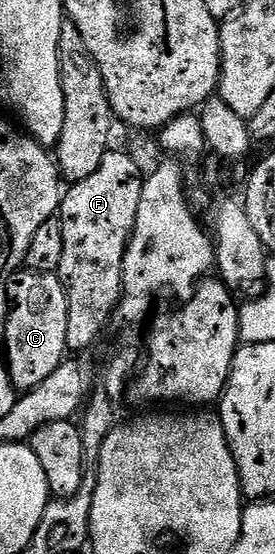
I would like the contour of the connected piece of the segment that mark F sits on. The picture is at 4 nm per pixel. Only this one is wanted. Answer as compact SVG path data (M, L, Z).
M109 149L105 153L105 157L101 157L101 166L95 170L90 177L85 177L85 181L77 181L70 184L62 192L59 200L59 209L57 218L61 221L61 233L65 236L65 253L61 253L61 265L57 272L61 285L67 294L67 328L65 329L65 337L67 338L67 350L71 353L79 353L75 351L87 351L99 339L99 334L103 330L108 330L111 316L115 314L115 307L119 303L119 298L123 295L123 262L125 261L125 249L131 240L133 233L133 225L137 221L137 209L141 206L141 189L145 178L145 171L139 168L139 163L131 155L126 155L123 151L115 151Z

